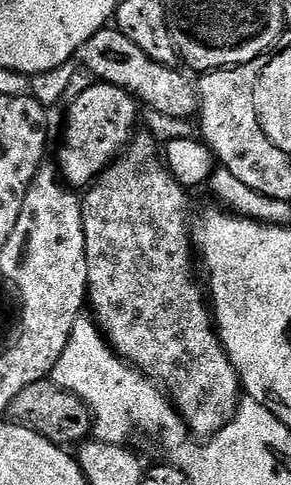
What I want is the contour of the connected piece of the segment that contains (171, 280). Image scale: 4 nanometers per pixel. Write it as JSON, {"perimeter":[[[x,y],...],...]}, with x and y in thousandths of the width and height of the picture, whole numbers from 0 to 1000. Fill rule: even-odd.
{"perimeter":[[[485,274],[282,408],[306,629],[326,635],[323,660],[371,713],[495,777],[557,796],[646,887],[674,903],[708,905],[808,858],[828,825],[821,775],[759,707],[701,598],[694,604],[670,581],[649,447],[643,456],[646,392],[577,353],[553,330],[550,301],[533,301],[512,276]]]}

